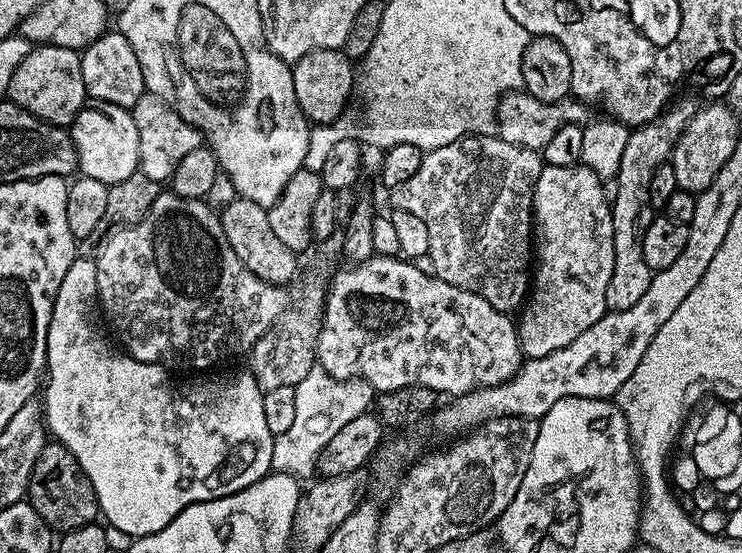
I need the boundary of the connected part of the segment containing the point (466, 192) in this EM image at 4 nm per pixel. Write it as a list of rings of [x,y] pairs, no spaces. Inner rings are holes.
[[[473,134],[471,136],[461,136],[459,140],[450,142],[446,146],[438,146],[424,152],[422,166],[418,166],[418,171],[406,182],[402,182],[402,186],[398,186],[391,193],[393,205],[402,210],[410,210],[410,214],[416,215],[417,218],[422,218],[423,224],[426,225],[426,234],[430,236],[430,246],[428,247],[430,261],[432,260],[430,268],[438,278],[442,278],[462,290],[477,292],[482,298],[486,298],[486,302],[490,302],[490,306],[494,306],[499,312],[512,314],[525,303],[526,297],[530,292],[530,265],[534,260],[532,195],[534,194],[534,186],[538,182],[538,174],[544,169],[544,165],[541,153],[537,149],[519,148],[510,142],[500,139],[499,135],[478,136]]]

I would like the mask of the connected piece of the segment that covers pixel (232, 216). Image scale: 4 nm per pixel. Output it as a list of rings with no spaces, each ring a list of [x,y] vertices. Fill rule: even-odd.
[[[235,198],[219,209],[220,225],[226,234],[226,242],[230,242],[230,250],[238,254],[238,259],[250,274],[262,278],[271,284],[287,285],[287,280],[296,276],[297,253],[290,251],[285,244],[274,235],[270,226],[268,209],[258,206],[258,202],[250,202],[243,198]]]

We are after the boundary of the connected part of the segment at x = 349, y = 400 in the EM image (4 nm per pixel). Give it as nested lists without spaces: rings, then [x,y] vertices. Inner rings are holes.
[[[319,366],[313,368],[302,382],[298,382],[295,389],[294,399],[298,402],[298,410],[294,413],[290,430],[274,439],[272,472],[281,472],[295,476],[301,482],[308,482],[317,475],[316,459],[318,454],[322,454],[326,442],[330,442],[330,438],[334,438],[334,434],[338,434],[346,422],[354,422],[354,418],[373,407],[374,389],[359,378],[335,380]]]

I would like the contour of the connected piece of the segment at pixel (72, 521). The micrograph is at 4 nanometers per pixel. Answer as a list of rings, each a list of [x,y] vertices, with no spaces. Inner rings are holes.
[[[55,442],[45,443],[42,454],[38,454],[38,462],[34,462],[34,470],[30,474],[26,500],[34,510],[38,510],[42,522],[60,534],[91,524],[100,516],[94,486],[90,486],[74,454]]]

